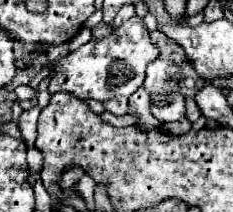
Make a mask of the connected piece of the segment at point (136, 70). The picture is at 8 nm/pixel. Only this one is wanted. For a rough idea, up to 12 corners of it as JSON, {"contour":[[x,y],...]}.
{"contour":[[142,18],[56,62],[48,90],[132,96],[158,56]]}

